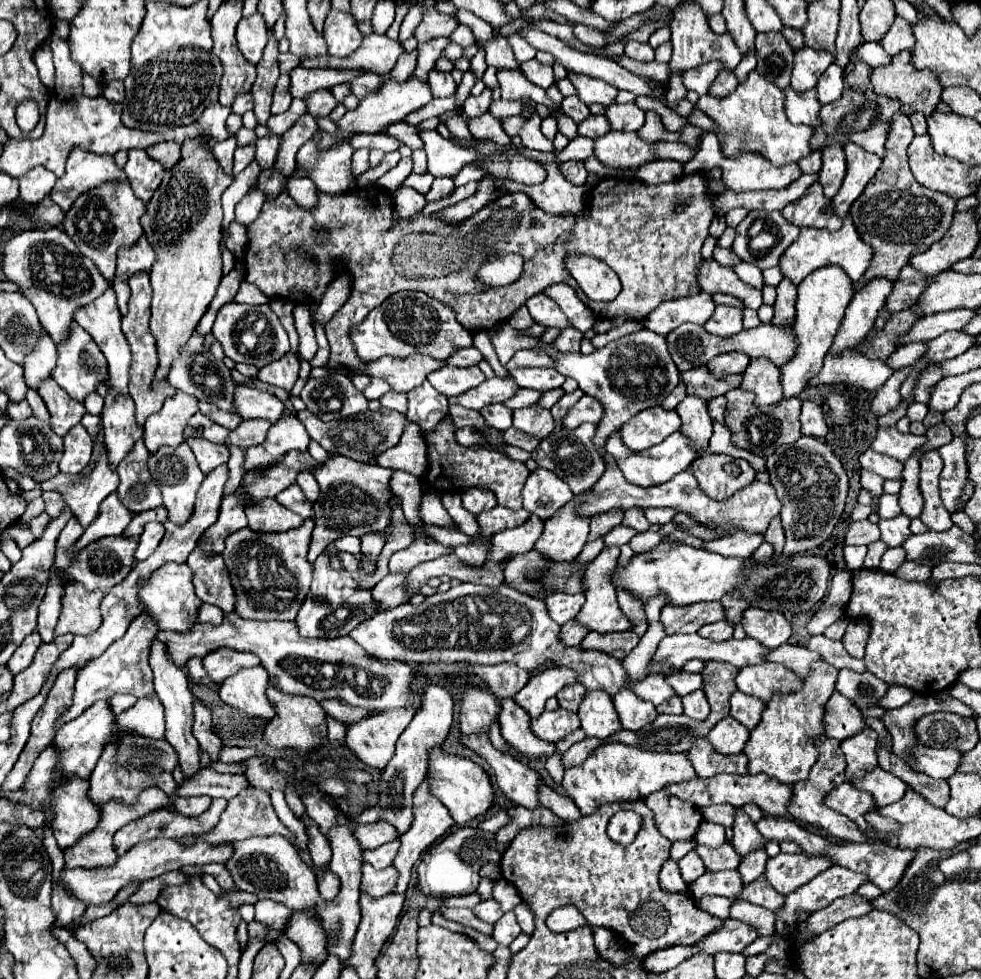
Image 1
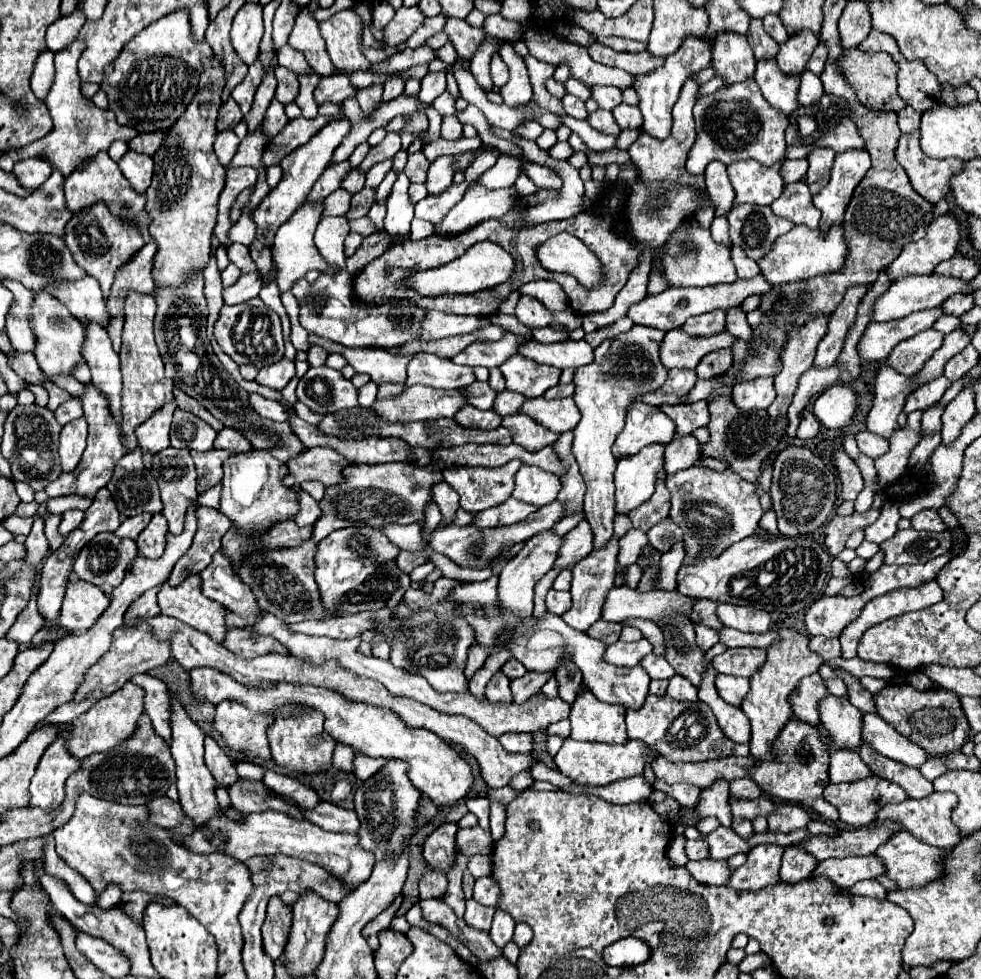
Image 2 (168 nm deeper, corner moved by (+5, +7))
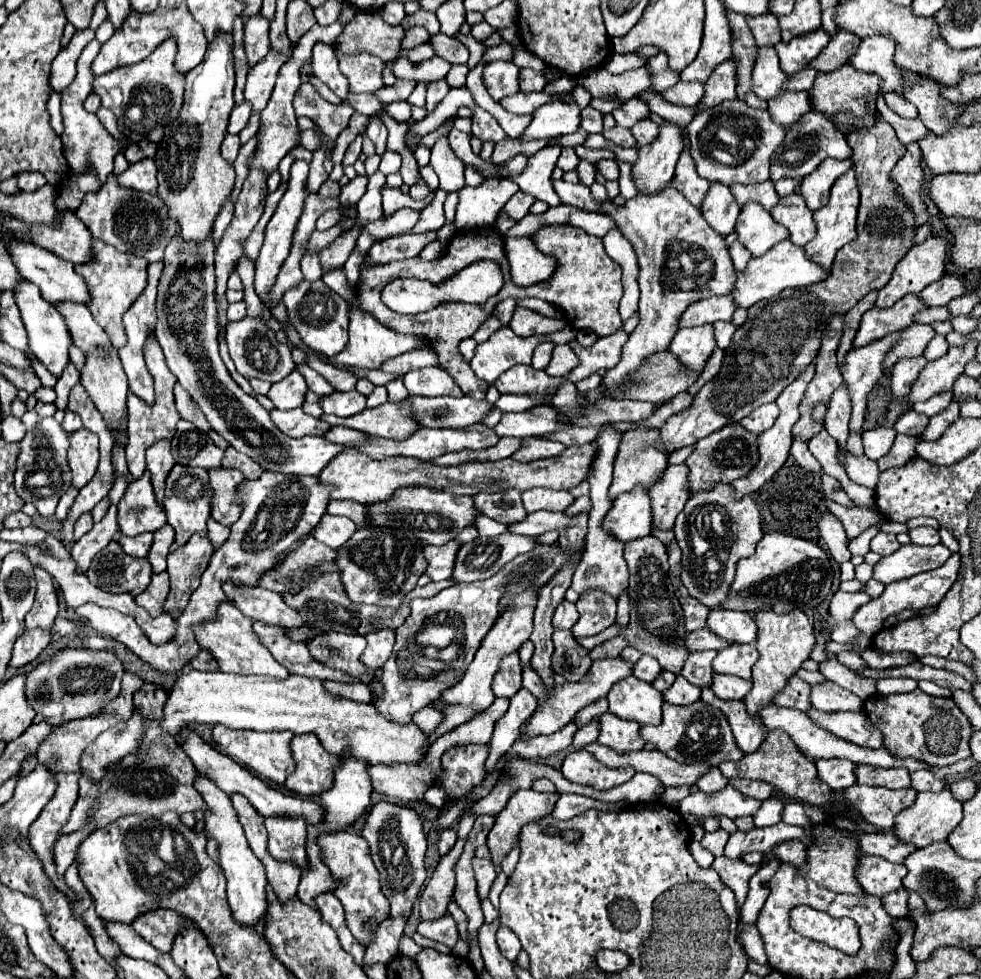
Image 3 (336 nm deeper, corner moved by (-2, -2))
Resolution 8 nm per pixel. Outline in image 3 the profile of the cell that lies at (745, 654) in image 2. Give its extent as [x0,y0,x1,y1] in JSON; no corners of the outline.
[713,644,759,680]

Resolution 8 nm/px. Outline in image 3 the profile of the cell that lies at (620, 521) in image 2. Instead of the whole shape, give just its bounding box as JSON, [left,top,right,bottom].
[625,536,689,676]

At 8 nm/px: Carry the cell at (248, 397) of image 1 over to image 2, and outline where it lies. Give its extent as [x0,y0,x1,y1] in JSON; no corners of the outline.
[250,393,290,421]

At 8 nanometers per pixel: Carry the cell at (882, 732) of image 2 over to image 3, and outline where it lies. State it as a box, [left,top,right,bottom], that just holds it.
[809,708,885,748]

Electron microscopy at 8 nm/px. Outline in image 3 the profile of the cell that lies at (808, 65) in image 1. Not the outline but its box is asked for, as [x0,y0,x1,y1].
[775,28,829,74]

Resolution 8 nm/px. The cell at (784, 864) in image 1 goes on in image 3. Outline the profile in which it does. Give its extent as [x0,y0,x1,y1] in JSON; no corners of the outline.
[895,788,961,848]

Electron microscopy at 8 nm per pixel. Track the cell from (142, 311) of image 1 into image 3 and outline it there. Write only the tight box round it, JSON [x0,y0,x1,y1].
[127,334,181,478]

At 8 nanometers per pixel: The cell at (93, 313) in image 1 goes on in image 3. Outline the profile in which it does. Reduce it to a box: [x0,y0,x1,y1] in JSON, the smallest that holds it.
[11,240,91,304]

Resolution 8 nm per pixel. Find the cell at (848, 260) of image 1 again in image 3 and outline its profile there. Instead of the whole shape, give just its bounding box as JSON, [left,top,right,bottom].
[733,240,829,308]

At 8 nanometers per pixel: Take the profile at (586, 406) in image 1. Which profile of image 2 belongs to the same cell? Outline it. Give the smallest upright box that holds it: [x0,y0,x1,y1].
[518,397,580,433]

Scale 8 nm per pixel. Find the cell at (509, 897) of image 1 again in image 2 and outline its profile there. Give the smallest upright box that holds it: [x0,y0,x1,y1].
[474,877,496,905]

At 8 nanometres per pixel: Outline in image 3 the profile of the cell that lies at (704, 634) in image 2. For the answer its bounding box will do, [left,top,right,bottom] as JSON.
[681,650,715,686]

